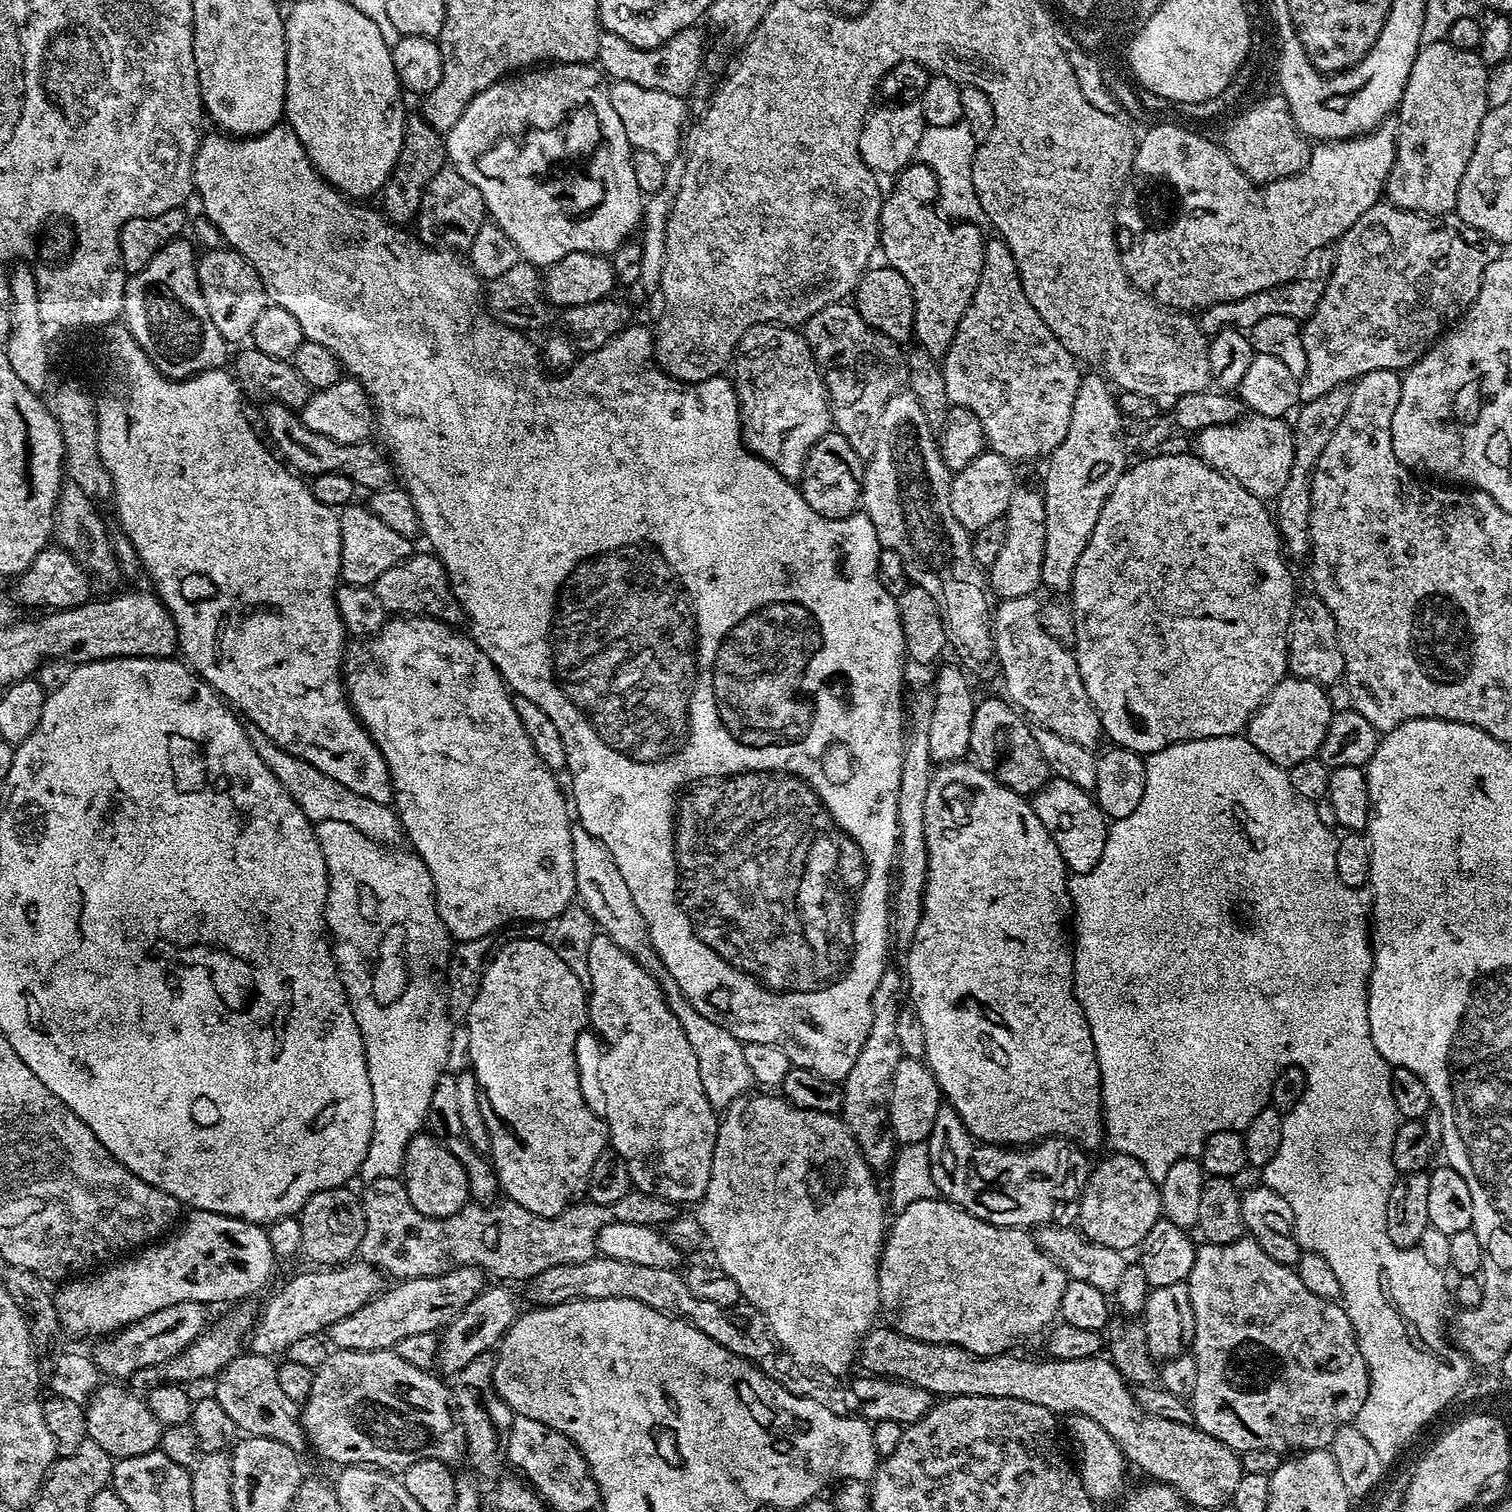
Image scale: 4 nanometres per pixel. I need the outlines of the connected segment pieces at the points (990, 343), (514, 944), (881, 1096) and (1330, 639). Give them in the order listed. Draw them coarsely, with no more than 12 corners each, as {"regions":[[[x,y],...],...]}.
{"regions":[[[999,238],[942,367],[1010,462],[1070,430],[1081,365]],[[512,940],[468,1060],[503,1195],[557,1216],[607,1127],[584,1097],[585,981]],[[885,967],[842,1119],[873,1173],[898,1151],[888,1095],[902,1059],[902,972]],[[1315,594],[1295,597],[1288,672],[1335,684],[1344,659],[1334,614]]]}

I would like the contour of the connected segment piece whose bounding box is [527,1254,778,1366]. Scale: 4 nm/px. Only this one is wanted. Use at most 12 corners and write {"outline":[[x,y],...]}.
{"outline":[[597,1254],[550,1266],[537,1308],[630,1298],[757,1366],[778,1352],[757,1308],[690,1294],[670,1268]]}

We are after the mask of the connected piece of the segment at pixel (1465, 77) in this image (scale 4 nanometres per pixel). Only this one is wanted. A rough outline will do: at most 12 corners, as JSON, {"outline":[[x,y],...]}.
{"outline":[[1424,44],[1387,203],[1442,216],[1488,113],[1479,51]]}

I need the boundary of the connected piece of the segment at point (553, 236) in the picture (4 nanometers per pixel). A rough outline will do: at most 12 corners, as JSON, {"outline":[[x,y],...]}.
{"outline":[[599,67],[492,84],[446,160],[529,264],[641,227]]}

